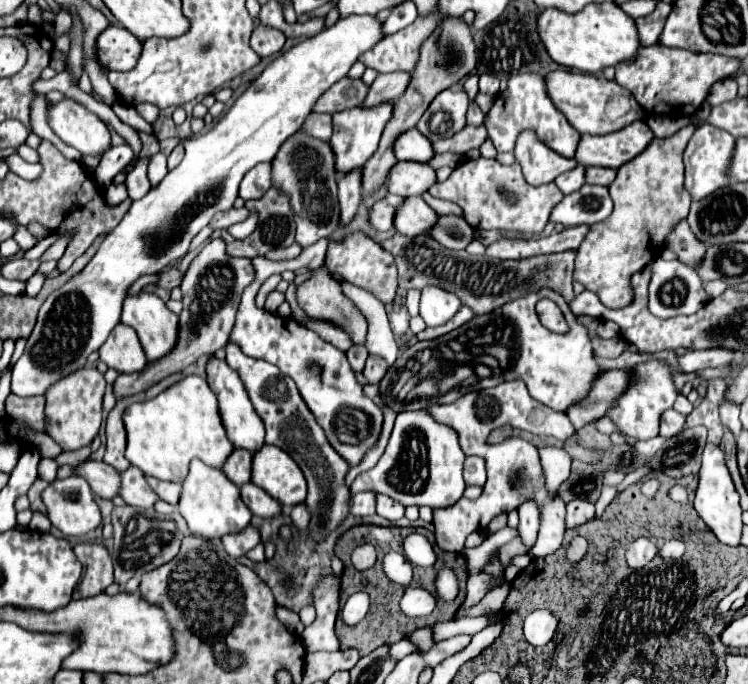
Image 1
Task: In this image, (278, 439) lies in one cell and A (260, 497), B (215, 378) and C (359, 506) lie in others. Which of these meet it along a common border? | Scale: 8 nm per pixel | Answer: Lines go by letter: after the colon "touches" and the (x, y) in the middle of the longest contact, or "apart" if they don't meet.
A: apart
B: touches (248, 397)
C: touches (349, 506)

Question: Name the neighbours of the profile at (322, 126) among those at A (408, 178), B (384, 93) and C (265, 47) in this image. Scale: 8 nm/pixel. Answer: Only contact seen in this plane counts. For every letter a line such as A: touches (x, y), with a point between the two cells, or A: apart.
A: apart
B: apart
C: apart

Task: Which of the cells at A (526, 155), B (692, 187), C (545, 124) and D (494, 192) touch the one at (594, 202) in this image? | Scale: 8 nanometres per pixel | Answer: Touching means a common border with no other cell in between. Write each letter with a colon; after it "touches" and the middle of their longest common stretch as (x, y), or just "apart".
A: apart
B: apart
C: apart
D: touches (554, 206)

